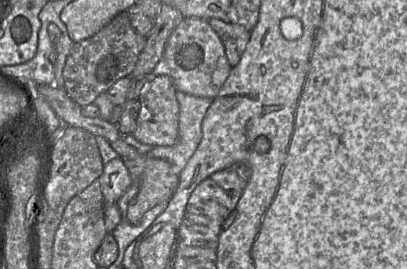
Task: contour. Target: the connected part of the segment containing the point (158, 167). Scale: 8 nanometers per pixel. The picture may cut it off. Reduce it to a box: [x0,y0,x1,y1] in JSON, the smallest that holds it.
[127,159,179,225]

